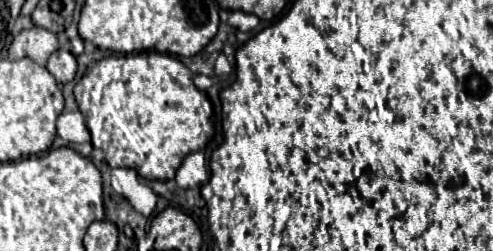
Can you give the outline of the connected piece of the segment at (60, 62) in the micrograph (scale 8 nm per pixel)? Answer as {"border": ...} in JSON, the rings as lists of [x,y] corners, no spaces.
{"border":[[[56,50],[56,52],[50,56],[46,68],[48,68],[48,72],[56,78],[58,84],[72,82],[74,76],[76,76],[76,70],[78,70],[78,66],[76,66],[76,56],[74,56],[72,52],[68,52],[68,50]]]}

